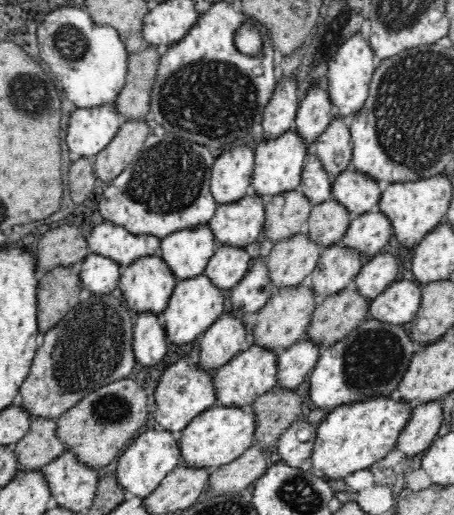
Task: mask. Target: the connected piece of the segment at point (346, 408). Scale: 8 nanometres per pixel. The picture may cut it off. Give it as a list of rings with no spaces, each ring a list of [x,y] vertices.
[[[395,395],[372,396],[368,400],[340,404],[328,411],[317,427],[316,441],[311,453],[314,470],[326,479],[343,480],[356,470],[366,470],[382,460],[397,444],[411,417],[412,404]]]

